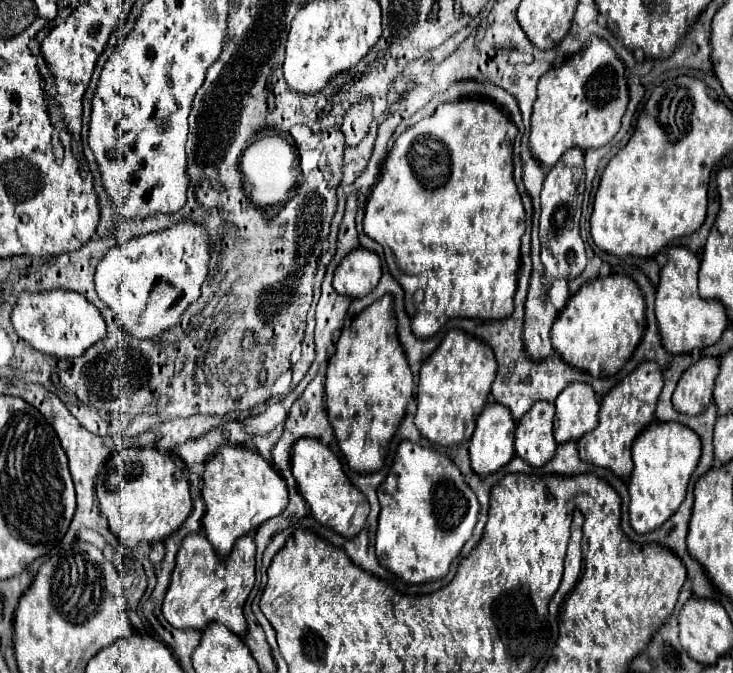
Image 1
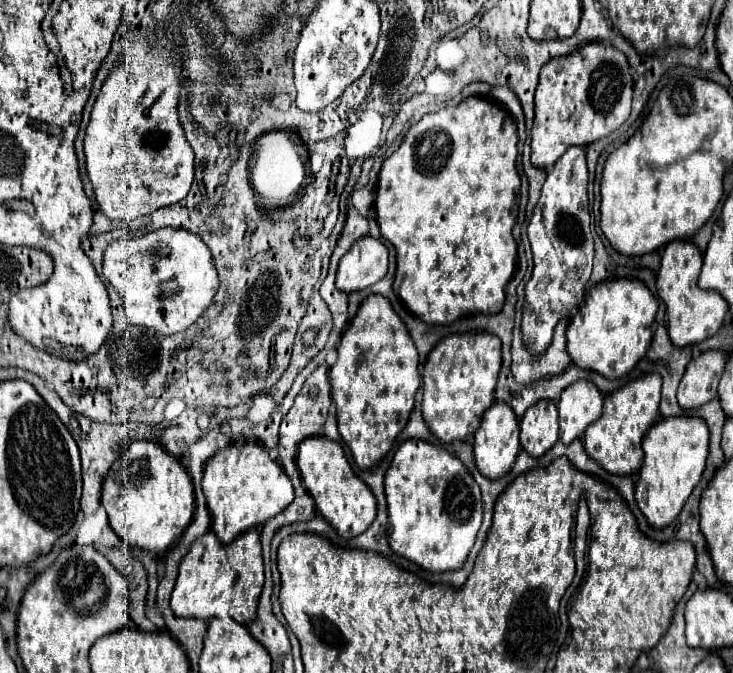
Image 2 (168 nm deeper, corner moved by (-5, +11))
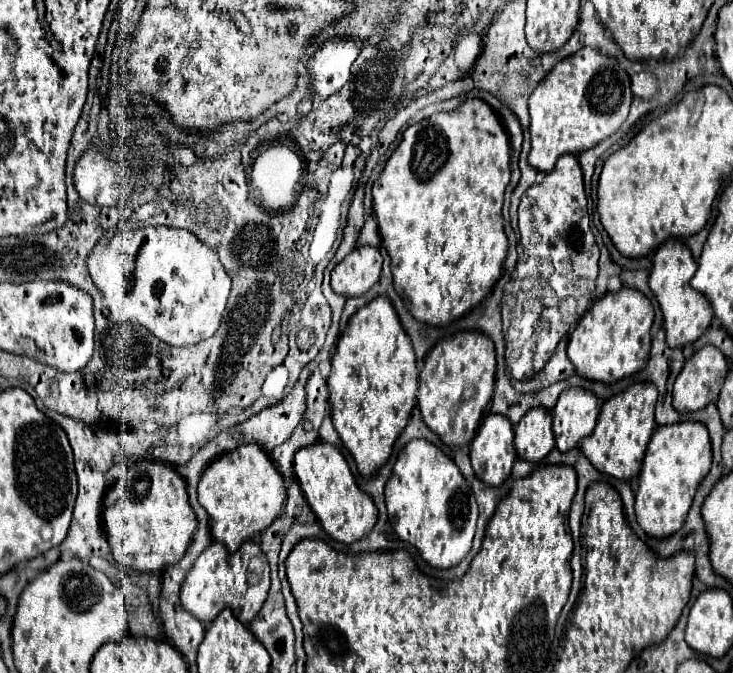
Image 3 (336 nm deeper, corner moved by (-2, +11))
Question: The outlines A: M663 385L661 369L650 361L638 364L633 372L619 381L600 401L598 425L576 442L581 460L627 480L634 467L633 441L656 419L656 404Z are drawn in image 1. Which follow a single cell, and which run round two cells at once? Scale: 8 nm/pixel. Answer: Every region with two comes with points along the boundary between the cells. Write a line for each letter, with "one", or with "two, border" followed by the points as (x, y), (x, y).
A: one

